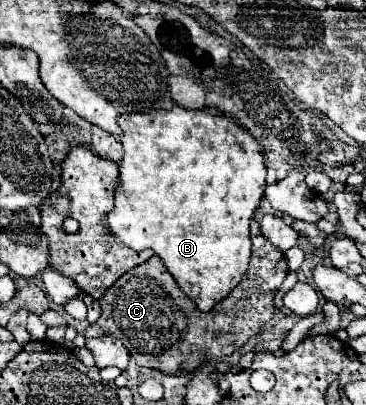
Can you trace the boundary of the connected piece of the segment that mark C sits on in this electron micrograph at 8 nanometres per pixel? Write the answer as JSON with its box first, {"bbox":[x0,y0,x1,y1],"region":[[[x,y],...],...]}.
{"bbox":[85,219,287,375],"region":[[[253,219],[250,222],[250,233],[252,256],[249,268],[247,273],[245,273],[245,277],[241,279],[241,283],[223,299],[223,311],[201,313],[199,309],[191,309],[193,307],[191,299],[181,293],[181,289],[173,281],[171,273],[165,269],[161,259],[155,255],[149,261],[145,261],[143,265],[137,265],[135,269],[131,269],[129,273],[119,277],[115,281],[115,285],[105,291],[103,299],[99,301],[99,305],[101,305],[101,317],[99,317],[97,323],[87,327],[85,335],[87,337],[115,335],[129,349],[129,353],[137,361],[137,365],[161,371],[165,375],[177,375],[179,371],[189,375],[189,373],[193,373],[205,361],[221,361],[223,357],[231,355],[233,351],[243,347],[251,337],[255,337],[273,319],[273,311],[275,311],[273,297],[275,297],[275,293],[279,291],[281,283],[287,277],[287,263],[285,263],[283,253],[261,235],[257,219]]]}

